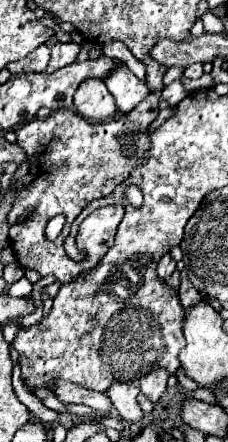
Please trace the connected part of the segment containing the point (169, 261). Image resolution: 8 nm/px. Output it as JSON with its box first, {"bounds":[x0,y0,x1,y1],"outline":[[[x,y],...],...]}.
{"bounds":[156,254,176,282],"outline":[[[170,254],[162,256],[160,262],[158,262],[158,270],[156,270],[158,278],[162,278],[162,282],[164,282],[166,278],[170,278],[170,274],[174,272],[174,268],[176,268],[176,260]]]}

